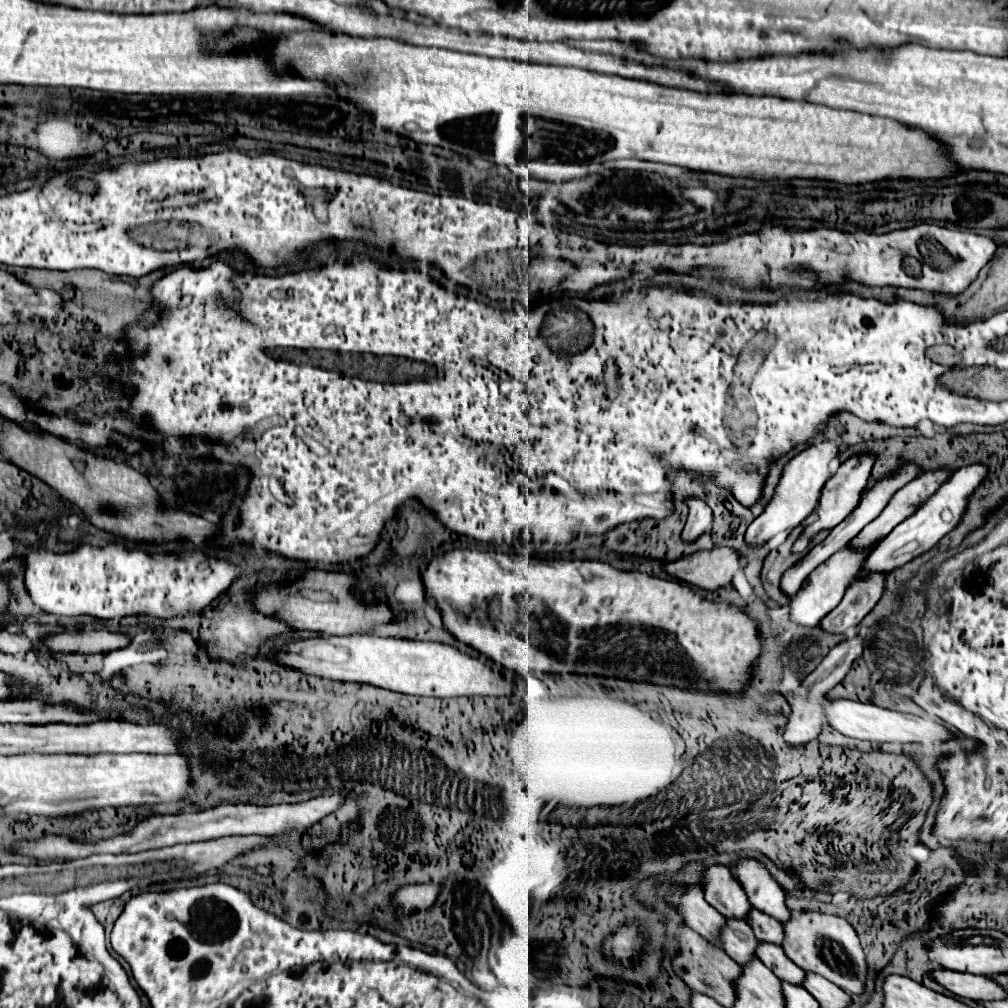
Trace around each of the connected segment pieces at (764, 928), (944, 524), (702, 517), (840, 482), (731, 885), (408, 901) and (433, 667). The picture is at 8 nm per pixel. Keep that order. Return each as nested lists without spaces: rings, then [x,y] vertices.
[[[753,908],[747,914],[747,924],[751,924],[755,936],[761,942],[773,942],[773,944],[781,944],[783,938],[783,930],[781,924],[777,920],[773,920],[771,916],[767,916],[765,912],[759,912],[757,908]]]
[[[973,464],[973,466],[961,468],[959,472],[953,472],[949,476],[949,480],[943,482],[943,486],[927,502],[923,502],[909,518],[905,518],[901,524],[897,524],[893,528],[893,532],[889,536],[885,536],[869,552],[869,556],[865,558],[865,564],[861,566],[857,578],[863,580],[863,578],[867,578],[869,574],[875,574],[875,572],[891,572],[891,570],[907,564],[915,556],[919,556],[919,554],[927,552],[929,548],[933,548],[947,532],[951,532],[957,526],[957,522],[961,520],[961,514],[965,512],[969,494],[979,486],[985,472],[987,472],[987,468],[983,468],[981,464]]]
[[[693,496],[687,500],[687,504],[689,504],[689,518],[687,518],[687,524],[681,532],[681,540],[685,544],[691,544],[697,538],[701,538],[705,532],[711,530],[713,514],[711,514],[711,508],[701,498]]]
[[[871,456],[849,458],[845,464],[841,464],[841,468],[835,472],[835,476],[831,476],[831,478],[827,480],[827,484],[825,484],[823,490],[821,490],[819,506],[817,506],[817,510],[815,510],[815,512],[817,512],[817,520],[811,522],[811,524],[807,524],[805,530],[803,530],[803,534],[795,540],[795,544],[793,544],[793,548],[791,548],[793,554],[805,552],[805,550],[809,548],[809,544],[811,544],[811,540],[813,540],[815,534],[819,534],[821,530],[833,530],[839,522],[843,522],[843,520],[857,508],[857,504],[859,504],[859,500],[861,500],[861,494],[863,494],[863,490],[865,490],[865,486],[867,486],[867,478],[869,478],[871,466],[873,466],[871,460],[873,460]]]
[[[711,864],[703,870],[703,888],[705,900],[723,916],[745,918],[751,908],[745,890],[723,864]]]
[[[415,884],[415,886],[403,886],[395,892],[395,904],[403,910],[423,910],[429,908],[435,902],[435,896],[439,894],[439,886],[429,884]]]
[[[319,636],[301,642],[291,642],[277,656],[279,664],[297,668],[305,674],[341,682],[367,682],[401,694],[415,696],[507,696],[521,686],[507,682],[501,672],[481,662],[475,656],[461,652],[455,646],[439,642],[397,640],[379,636]]]

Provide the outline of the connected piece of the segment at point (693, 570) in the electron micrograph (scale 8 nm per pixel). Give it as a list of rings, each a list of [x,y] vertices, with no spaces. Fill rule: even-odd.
[[[713,548],[711,552],[697,552],[675,562],[667,562],[663,568],[667,574],[689,586],[715,590],[731,582],[739,568],[739,556],[731,548]]]

